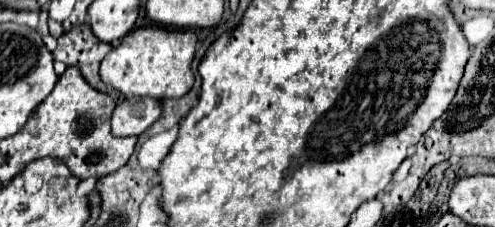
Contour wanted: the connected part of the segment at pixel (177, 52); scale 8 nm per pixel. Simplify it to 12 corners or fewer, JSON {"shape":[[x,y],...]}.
{"shape":[[142,26],[100,64],[124,96],[182,98],[192,30]]}

